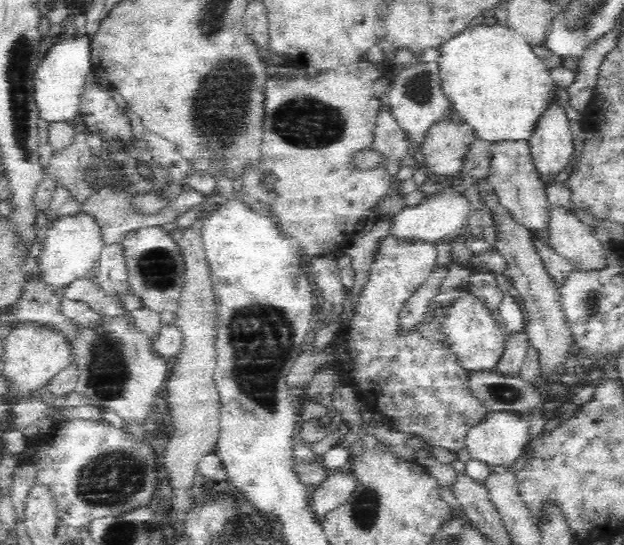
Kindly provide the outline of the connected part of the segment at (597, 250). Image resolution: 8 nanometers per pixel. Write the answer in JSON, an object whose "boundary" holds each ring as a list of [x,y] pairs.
{"boundary":[[[551,205],[549,216],[549,245],[554,251],[568,261],[578,270],[603,270],[607,268],[607,255],[603,250],[603,245],[592,233],[592,227],[583,223],[576,213],[563,206]]]}

